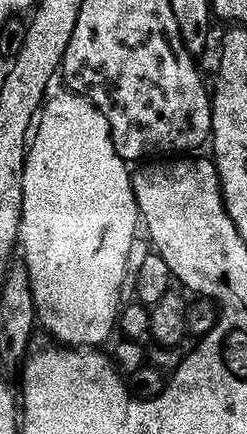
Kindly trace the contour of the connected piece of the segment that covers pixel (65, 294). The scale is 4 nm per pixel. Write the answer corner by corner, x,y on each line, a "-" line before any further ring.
61,90
61,93
56,96
56,94
50,95
48,97
47,103
42,107
39,113
39,119
35,124
35,135
31,140
31,147
29,149
29,157
27,158
27,162
25,163
25,177
23,178
23,214
21,215
21,235
19,237
19,248
20,251
25,251
25,260
23,260
23,266
29,272
29,285
33,287
33,301
35,302
35,306
37,307
37,319
39,321
40,327
42,329
46,328
47,331
50,332
51,335
54,336
56,343
61,346
68,346
74,350
97,350
102,346
101,344
105,344
109,339
112,338
113,332
115,336
115,329
119,324
119,313
122,311
123,305
121,302
121,291
123,290
123,278
127,274
127,258
131,254
131,246
138,239
137,236
137,228
139,232
139,213
137,211
137,199
135,198
135,190
133,189
133,177
131,175
131,168
126,161
121,160
119,158
119,154
115,150
115,146
113,145
113,135
111,134
111,130
109,129
109,123
107,122
107,118
104,114
102,114
99,109
97,109
90,100
85,99
84,96
79,96
75,92
71,92
68,90

